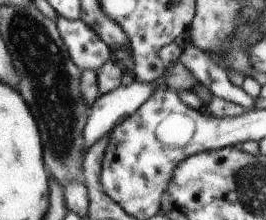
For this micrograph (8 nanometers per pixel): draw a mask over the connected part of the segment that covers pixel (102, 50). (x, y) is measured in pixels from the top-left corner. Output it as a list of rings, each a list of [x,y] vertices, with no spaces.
[[[59,16],[57,30],[69,51],[69,58],[81,72],[99,70],[111,60],[111,49],[83,21]]]

